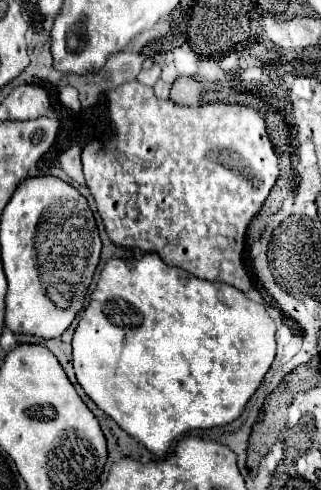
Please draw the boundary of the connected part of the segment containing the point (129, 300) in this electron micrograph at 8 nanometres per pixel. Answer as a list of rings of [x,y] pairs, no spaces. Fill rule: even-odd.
[[[145,253],[139,259],[131,259],[125,263],[125,259],[111,259],[99,277],[99,283],[93,291],[93,299],[89,307],[85,309],[75,335],[73,335],[73,365],[75,365],[75,375],[83,391],[89,395],[89,399],[95,401],[99,409],[103,409],[123,431],[127,431],[131,437],[135,437],[139,443],[143,443],[151,453],[163,455],[171,441],[179,437],[185,431],[191,429],[211,429],[211,427],[221,427],[231,421],[235,421],[241,411],[245,409],[247,401],[253,397],[253,393],[259,389],[265,373],[269,371],[271,363],[275,359],[275,323],[265,311],[263,305],[251,301],[241,293],[239,289],[219,283],[219,281],[203,281],[199,277],[193,277],[185,269],[169,267],[165,265],[159,255],[155,253]]]

